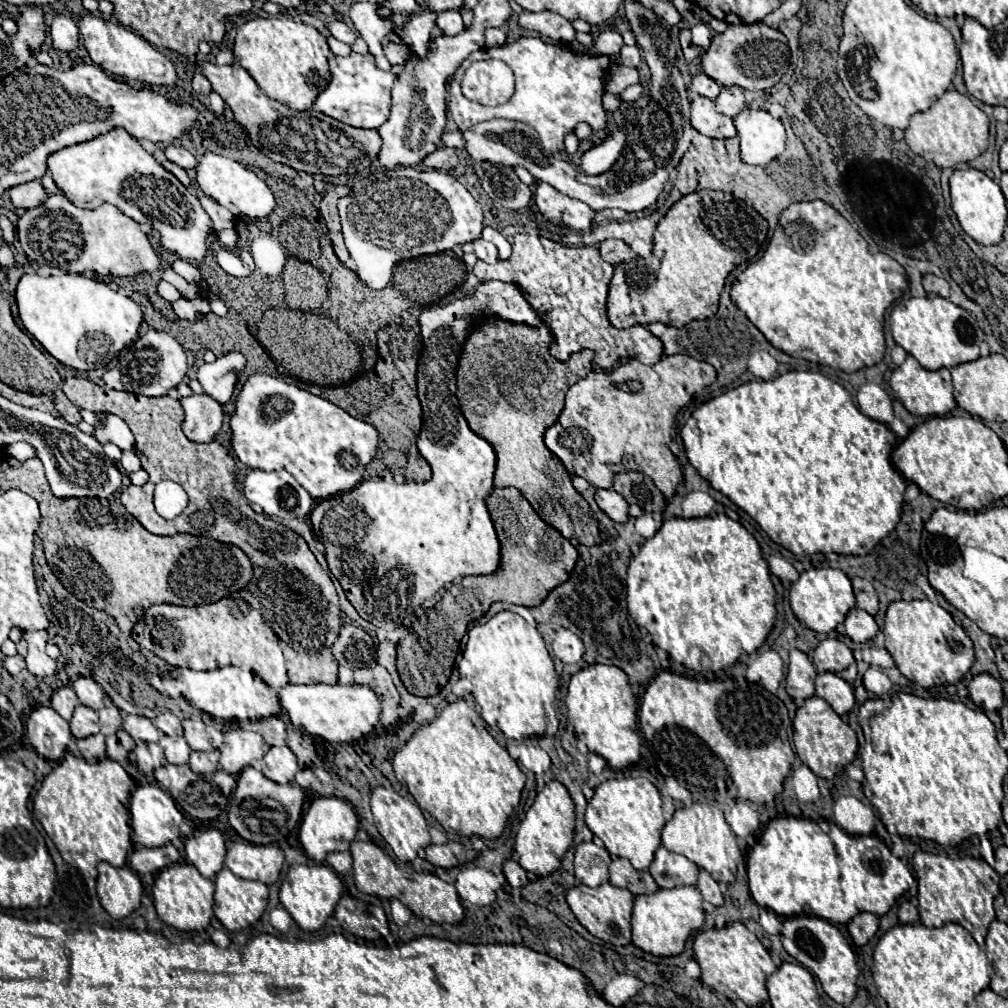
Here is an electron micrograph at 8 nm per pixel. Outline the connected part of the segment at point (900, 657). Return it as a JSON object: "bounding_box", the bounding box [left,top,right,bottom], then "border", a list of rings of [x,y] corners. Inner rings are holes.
{"bounding_box":[886,601,974,687],"border":[[[892,601],[886,609],[886,649],[904,677],[922,687],[958,683],[974,663],[974,647],[966,631],[954,623],[952,615],[938,603]]]}

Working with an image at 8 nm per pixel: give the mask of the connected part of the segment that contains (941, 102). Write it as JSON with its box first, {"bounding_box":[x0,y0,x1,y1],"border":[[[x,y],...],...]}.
{"bounding_box":[906,89,988,167],"border":[[[948,89],[928,111],[914,113],[906,129],[906,143],[916,155],[928,155],[938,167],[956,167],[978,157],[988,147],[988,117],[970,97]]]}

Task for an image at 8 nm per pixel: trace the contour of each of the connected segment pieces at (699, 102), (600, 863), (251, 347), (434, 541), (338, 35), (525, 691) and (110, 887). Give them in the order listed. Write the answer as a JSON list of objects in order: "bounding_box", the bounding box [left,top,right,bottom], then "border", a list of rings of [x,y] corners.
[{"bounding_box":[692,97,736,139],"border":[[[706,97],[692,99],[692,127],[706,137],[728,139],[736,137],[734,121],[714,109],[714,101]]]},{"bounding_box":[574,841,610,887],"border":[[[590,841],[582,843],[576,849],[574,857],[574,869],[576,869],[576,879],[588,887],[598,887],[608,881],[608,865],[610,865],[610,855],[608,851]]]},{"bounding_box":[140,297,338,405],"border":[[[142,297],[140,305],[142,305],[142,311],[144,311],[144,321],[146,321],[150,327],[154,327],[156,331],[166,331],[166,333],[170,333],[184,349],[190,349],[190,351],[210,349],[216,357],[226,355],[226,353],[232,353],[232,351],[240,351],[240,353],[246,357],[246,367],[238,373],[238,383],[236,383],[236,387],[234,387],[234,395],[240,393],[240,387],[244,385],[244,381],[246,381],[250,375],[254,375],[254,373],[266,373],[266,375],[272,375],[272,377],[282,377],[286,383],[292,383],[292,385],[296,385],[296,387],[300,387],[300,389],[304,389],[304,391],[310,391],[310,393],[314,393],[314,395],[320,395],[322,399],[328,399],[328,401],[332,401],[334,405],[338,405],[338,387],[306,385],[306,383],[300,381],[300,379],[294,379],[294,377],[288,377],[288,375],[278,375],[274,361],[262,351],[260,343],[250,335],[250,331],[246,329],[246,321],[244,321],[244,317],[242,317],[240,313],[228,313],[226,317],[218,317],[218,315],[214,315],[214,313],[208,313],[208,315],[204,315],[204,317],[200,317],[200,319],[194,319],[194,321],[188,321],[188,319],[168,321],[168,319],[164,319],[164,317],[150,305],[150,301],[148,301],[146,297]]]},{"bounding_box":[310,281,540,631],"border":[[[486,281],[482,283],[472,297],[462,297],[462,299],[456,299],[444,307],[430,307],[430,309],[424,309],[420,313],[420,319],[418,319],[418,325],[420,325],[420,335],[422,335],[422,343],[424,343],[424,349],[422,349],[422,357],[418,361],[418,397],[420,397],[420,403],[422,403],[422,431],[418,435],[418,451],[420,455],[430,463],[432,467],[432,479],[423,483],[417,482],[404,482],[400,483],[388,483],[381,479],[374,479],[369,481],[362,481],[360,485],[356,485],[352,491],[346,491],[342,495],[334,495],[334,499],[324,499],[320,503],[316,503],[316,507],[312,509],[310,513],[310,523],[312,523],[312,531],[314,535],[320,539],[322,537],[322,545],[326,547],[326,561],[328,561],[328,567],[330,567],[330,573],[340,581],[348,601],[354,605],[354,609],[358,611],[358,615],[366,621],[370,621],[372,625],[380,627],[380,629],[386,629],[386,631],[392,631],[392,629],[398,629],[404,625],[404,619],[408,617],[408,613],[412,613],[414,609],[418,609],[426,599],[434,597],[438,593],[440,587],[444,587],[446,583],[458,579],[458,577],[466,577],[466,575],[488,575],[488,573],[494,573],[496,567],[498,567],[498,561],[500,561],[500,543],[498,543],[498,537],[496,537],[496,531],[492,527],[492,519],[488,515],[488,509],[486,509],[486,497],[488,493],[494,489],[494,483],[492,483],[492,475],[494,475],[494,469],[496,469],[496,453],[492,449],[492,445],[478,437],[466,423],[464,415],[460,413],[460,405],[458,405],[458,399],[456,399],[456,367],[458,367],[458,355],[460,355],[460,347],[464,345],[464,339],[470,335],[470,329],[472,329],[472,323],[474,321],[482,321],[490,315],[498,315],[500,319],[506,319],[506,321],[512,321],[512,323],[528,323],[528,325],[540,325],[540,319],[536,317],[536,313],[532,311],[532,307],[528,305],[528,301],[522,297],[522,293],[514,287],[514,285],[508,285],[508,283],[502,283],[502,281]]]},{"bounding_box":[328,19,356,45],"border":[[[332,19],[332,21],[328,23],[328,31],[330,31],[330,35],[332,35],[334,39],[338,39],[338,41],[342,41],[342,43],[352,45],[352,43],[356,41],[356,31],[350,29],[346,23],[342,23],[342,21],[338,21],[338,19]]]},{"bounding_box":[458,611,558,739],"border":[[[500,611],[494,617],[490,617],[484,625],[472,627],[468,637],[470,639],[464,647],[458,669],[460,669],[460,675],[470,679],[472,683],[472,695],[482,709],[482,719],[492,729],[500,729],[508,739],[524,739],[532,735],[554,735],[558,731],[558,717],[556,717],[558,675],[538,629],[528,625],[516,613]]]},{"bounding_box":[96,863,142,919],"border":[[[100,863],[96,891],[102,907],[114,919],[128,917],[140,907],[142,883],[130,867],[112,867],[110,863]]]}]

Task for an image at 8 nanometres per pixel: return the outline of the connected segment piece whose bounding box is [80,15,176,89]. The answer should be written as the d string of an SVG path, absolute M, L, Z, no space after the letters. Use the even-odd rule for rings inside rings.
M86 15L80 21L80 35L82 43L94 61L94 65L102 67L106 73L126 81L126 83L142 83L150 87L174 87L176 83L176 71L172 59L156 51L152 45L148 45L142 37L134 35L130 29L124 29L112 21L104 21L94 15Z

